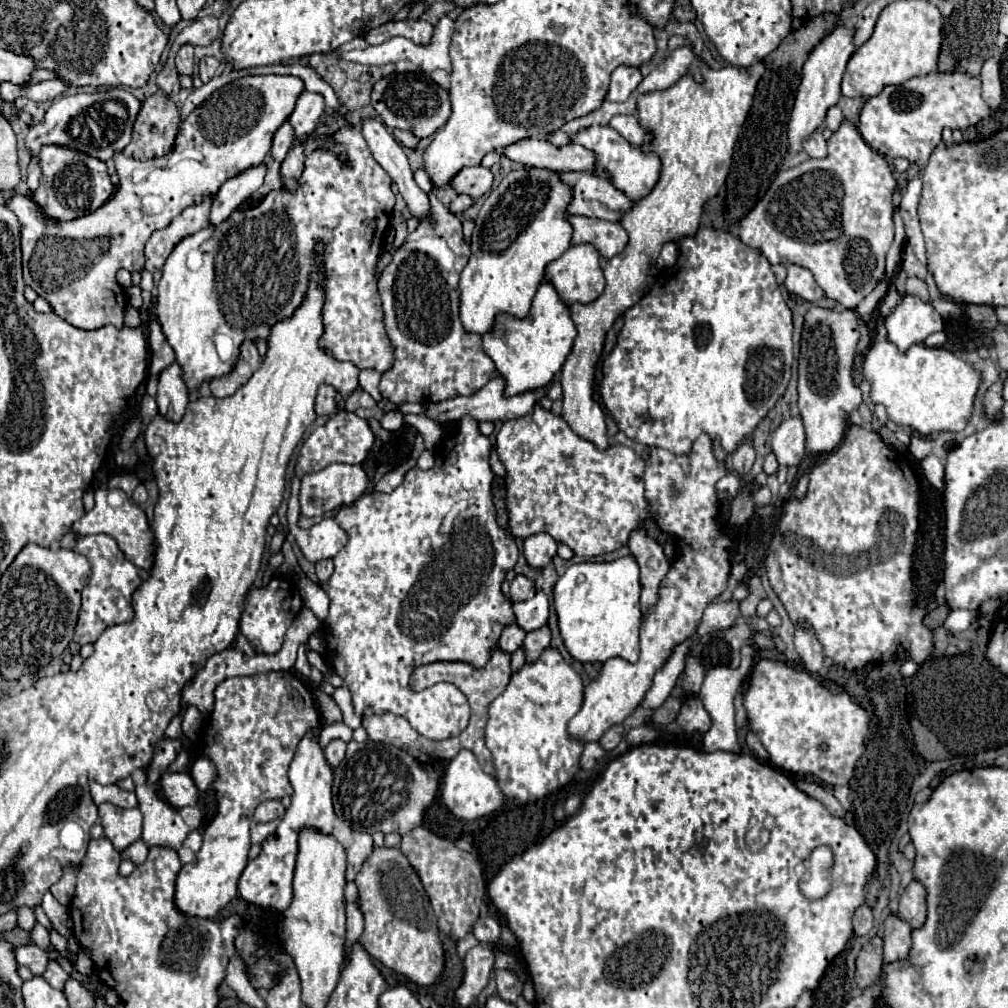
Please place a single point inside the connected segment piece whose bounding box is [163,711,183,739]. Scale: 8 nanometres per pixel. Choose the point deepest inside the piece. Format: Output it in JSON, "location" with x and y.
{"location":[173,731]}

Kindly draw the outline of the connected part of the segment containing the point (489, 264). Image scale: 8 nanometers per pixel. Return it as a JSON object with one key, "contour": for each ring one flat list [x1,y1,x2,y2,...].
{"contour":[[549,169,513,171,501,181,497,189,491,191,475,219,475,231,471,237,471,257,459,281,461,291,459,317,467,333,487,335,489,331,493,331,493,319,497,315,513,315,515,319,525,319,531,307,531,299,543,281,545,267,553,259,559,259,571,245,573,227,565,217,567,215,565,207,569,201,571,201,569,187,559,181,557,171]]}

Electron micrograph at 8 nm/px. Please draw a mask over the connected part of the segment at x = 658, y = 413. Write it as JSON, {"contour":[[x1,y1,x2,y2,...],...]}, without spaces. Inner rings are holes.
{"contour":[[699,229,693,237,685,237,679,243,679,259,673,267,663,271,651,291,635,303,631,309,625,311,625,323,623,329,617,335,617,343,611,349,611,353,603,361,603,379,599,383,599,397,601,403,607,407,607,411,613,415,617,427,633,441,643,443,647,447,661,447,667,451,673,451,675,455,687,455,693,447,693,443,699,439,701,433,711,437,713,443,713,455,717,461,727,461,737,447,753,435,757,425,767,417,767,413,775,407,775,403,785,395,787,383,791,379,791,365,793,365,793,321,791,321,791,309,787,307,785,299,781,297,779,285,775,281,775,275,771,271,769,261,755,249,741,243,741,239,733,237,727,231,719,229]]}

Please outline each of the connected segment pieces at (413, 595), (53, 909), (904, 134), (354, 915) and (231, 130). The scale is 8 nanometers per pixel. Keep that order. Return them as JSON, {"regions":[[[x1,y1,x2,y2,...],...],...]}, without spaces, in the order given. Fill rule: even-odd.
{"regions":[[[463,417,459,423,459,433,455,437,445,439,437,449,435,449,435,467,429,471,423,471,419,467,413,467,405,473,403,483,383,495,383,493,365,493,361,499,357,499,353,503,353,507,343,507,339,509,339,513,335,515,335,521,349,533,349,541,347,545,333,557,335,563,335,571,331,575,331,579,327,583,323,583,321,587,325,589,325,593,331,599,331,607,329,607,329,615,323,621,325,625,325,645,327,645,327,657,329,663,333,667,333,671,347,683,351,695,353,695,353,707,357,715,371,715,371,713,393,713,399,717,405,717,411,727,415,731,419,731,423,737,427,739,449,739,459,735,467,723,469,723,469,703,465,699,465,695,450,683,438,683,425,691,411,691,409,689,409,677,413,673,415,667,425,665,425,663,435,663,435,661,461,661,461,663,469,663,471,667,485,667,485,663,489,663,489,655,493,655,493,649,497,647,497,641,501,637,501,631,505,627,509,627,509,623,515,623,515,615,513,615,513,607,511,601,503,595,501,591,501,583,505,579,505,573,511,571,517,563,517,545,515,539,509,537,505,533,505,529,501,529,495,521,495,507,491,501,491,483,493,483,493,471,489,467,487,455,491,451,491,443,485,435,479,433,477,429,477,421,471,417]],[[47,893,43,897,43,903,41,907,45,909,51,925,63,935,63,937,73,937,73,931,71,931,71,919,69,919,69,909,65,905,61,905,51,893]],[[957,69,945,71,945,73,929,73,923,77,913,77,901,85,885,87,879,95,869,97,865,107,861,109,859,131,871,149,875,149,887,159,905,157,911,163,919,165,919,173,915,175,915,179,907,185,903,193,901,217,905,223,907,243,913,247,913,253,923,265,927,263,927,257,925,257,923,235,921,235,919,219,917,219,917,203,921,195,921,177,923,177,925,163,931,151,939,145,941,131,945,127,949,127,951,131,955,129,965,131,967,127,977,125,981,119,991,117,993,113,995,111,981,97,981,77,969,75]],[[347,903,345,909,347,909,347,943,345,945,349,947,363,933,363,913,357,903]],[[291,75,243,77,221,87,181,123,173,151,169,155,137,161,125,157,123,153,115,153,113,161,119,173,117,193,111,199,107,199,97,211,83,215,79,219,59,223,41,213,41,209,37,207,37,203,33,203,31,197,15,195,13,199,9,199,7,207,17,215,21,223,25,285,35,289,35,293,39,293,61,319,65,319,77,329,99,329,103,325,123,327,123,311,127,299,125,289,115,279,117,271,143,271,143,247,153,231,165,229,185,207,191,207,195,203,201,203,201,199,215,195,221,183,225,183,225,179,231,179,233,175,239,175,241,171,247,171,249,167,263,163,267,153,271,151,271,139,275,131,293,113,295,101,301,95,301,91,303,81]]]}

